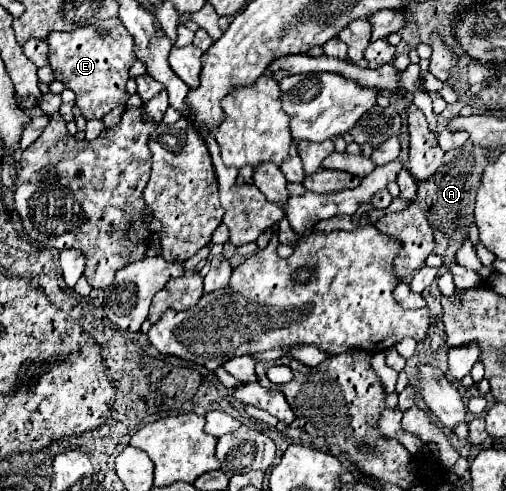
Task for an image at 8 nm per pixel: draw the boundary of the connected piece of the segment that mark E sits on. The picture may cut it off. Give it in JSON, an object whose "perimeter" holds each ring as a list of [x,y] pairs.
{"perimeter":[[[118,17],[104,19],[68,33],[52,31],[52,35],[48,35],[48,47],[48,65],[54,73],[54,79],[62,81],[66,89],[76,93],[76,105],[82,109],[82,115],[88,121],[102,119],[108,111],[126,105],[130,97],[126,91],[128,69],[132,67],[136,53],[134,39]]]}

